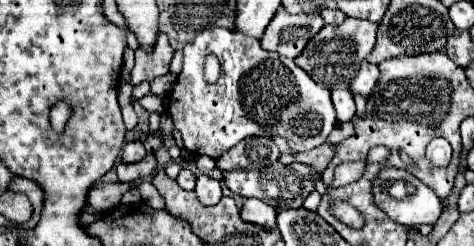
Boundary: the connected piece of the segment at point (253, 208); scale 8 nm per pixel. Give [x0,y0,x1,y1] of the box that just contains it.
[241,198,277,228]

